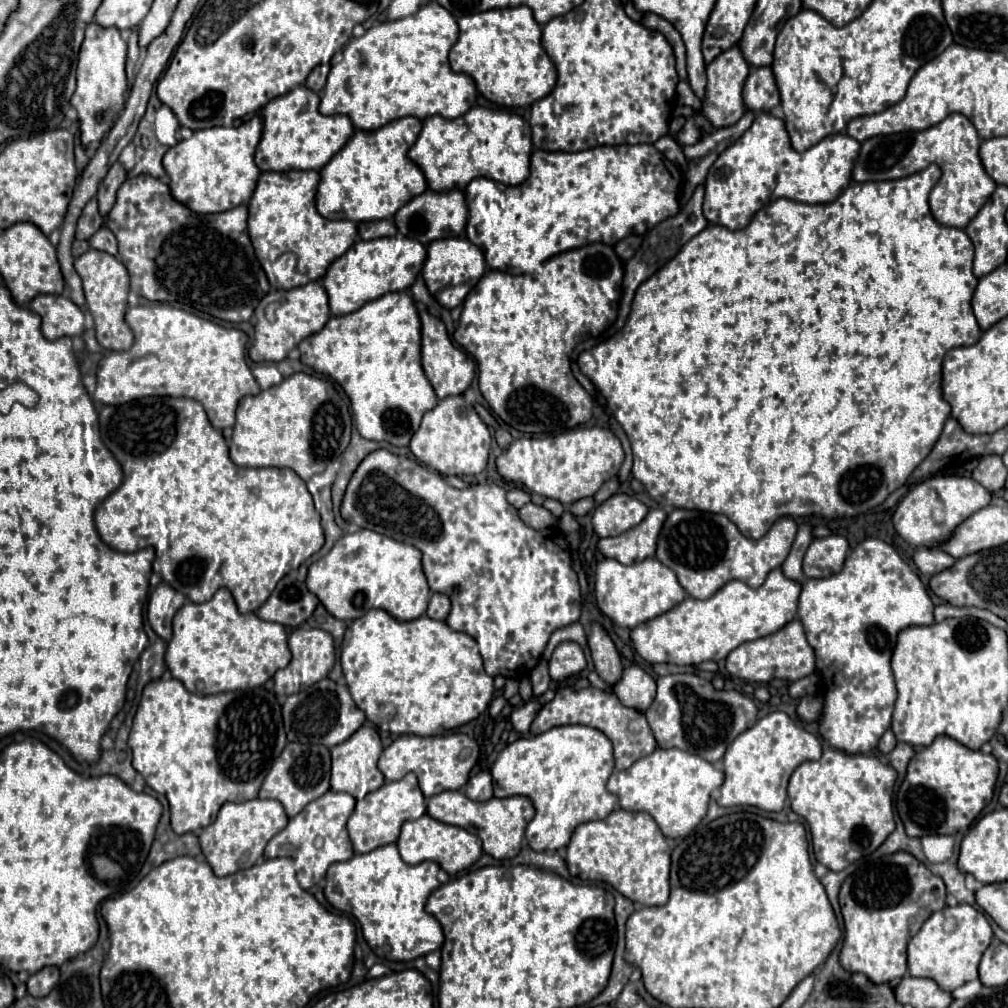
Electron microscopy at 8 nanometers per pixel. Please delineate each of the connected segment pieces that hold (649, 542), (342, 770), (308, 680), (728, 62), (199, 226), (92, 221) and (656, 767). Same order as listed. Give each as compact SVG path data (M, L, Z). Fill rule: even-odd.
M649 510L649 514L643 518L641 524L631 528L629 532L623 532L621 536L609 536L601 538L597 542L599 552L605 558L619 560L621 564L635 564L637 560L645 560L655 556L657 536L665 522L665 510Z
M361 726L349 740L345 740L343 744L337 744L335 748L331 748L331 790L333 792L347 792L357 800L363 800L365 794L377 790L385 778L377 768L377 760L381 756L381 740L379 734L371 728L371 726Z
M297 628L293 630L293 634L289 636L289 650L293 654L291 662L287 664L287 668L279 670L273 680L275 680L275 692L277 694L297 694L303 688L327 678L327 674L331 672L333 664L335 664L335 648L333 648L333 638L329 632L319 630L319 628Z
M733 46L721 52L721 56L717 56L713 62L707 64L707 98L703 102L703 110L696 111L689 106L678 106L674 111L674 117L703 114L715 128L725 128L725 126L735 124L747 110L741 98L741 90L743 90L743 82L747 74L749 74L749 64L745 62L739 46Z
M143 174L123 182L107 228L119 242L117 260L129 272L131 292L151 302L193 306L195 300L197 312L225 322L245 322L269 292L267 276L247 236L247 206L221 214L195 214L173 200L167 184Z
M89 200L89 204L85 204L79 220L77 220L77 230L75 230L75 238L77 240L89 240L99 228L103 226L103 216L97 210L97 200Z
M657 748L649 756L637 760L627 770L615 770L607 782L607 790L619 798L627 812L649 812L665 838L685 838L707 814L711 792L721 786L723 770L695 754L679 748Z

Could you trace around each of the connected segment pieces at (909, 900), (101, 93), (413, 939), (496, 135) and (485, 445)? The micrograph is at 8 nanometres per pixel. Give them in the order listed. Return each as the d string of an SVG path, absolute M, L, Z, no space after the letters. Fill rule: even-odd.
M895 852L875 866L859 866L847 876L839 892L839 904L845 922L841 966L847 972L865 974L873 984L885 984L907 972L907 944L923 922L945 906L945 884L909 852Z
M91 22L85 30L85 40L79 50L77 60L77 88L71 98L79 114L79 128L81 128L81 142L87 146L89 142L101 142L103 136L109 132L113 120L119 116L125 104L127 94L127 76L125 76L125 54L127 44L121 38L121 32L113 26L103 28L97 22ZM99 112L107 112L101 122L95 120Z
M387 844L387 846L379 846L373 852L367 854L355 854L351 860L347 862L339 862L333 864L327 870L327 884L325 884L325 898L329 900L329 904L341 912L353 914L359 924L363 926L363 936L367 940L367 944L371 946L371 950L379 956L379 958L391 958L391 948L393 948L393 962L407 962L407 960L415 960L419 956L425 956L437 948L441 948L443 944L443 930L439 926L439 922L425 912L425 902L427 896L439 886L437 880L437 872L439 872L439 864L437 862L421 862L421 864L405 864L399 856L399 850L395 844Z
M477 106L455 120L445 120L443 116L425 118L423 130L409 150L409 160L423 170L427 186L433 192L463 192L479 176L507 186L523 184L529 178L531 150L531 128L521 116Z
M447 396L439 400L439 404L423 416L421 426L411 438L409 450L421 464L435 468L439 474L471 476L479 474L487 466L491 434L477 416L475 408L463 396Z

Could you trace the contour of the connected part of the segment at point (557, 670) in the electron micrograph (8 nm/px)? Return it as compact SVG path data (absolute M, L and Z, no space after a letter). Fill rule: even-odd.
M563 642L555 648L549 660L549 674L555 682L563 682L565 678L579 674L585 666L587 662L581 646L575 642Z

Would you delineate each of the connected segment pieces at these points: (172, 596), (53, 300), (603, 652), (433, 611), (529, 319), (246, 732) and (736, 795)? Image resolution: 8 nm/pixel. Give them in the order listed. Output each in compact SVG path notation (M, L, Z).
M161 582L149 598L147 620L153 632L161 636L165 642L171 640L171 620L183 604L185 604L185 596L165 582Z
M39 294L29 302L29 310L41 316L41 332L47 340L83 334L85 316L69 298Z
M599 624L591 626L589 648L591 648L591 656L593 656L593 664L595 664L597 674L609 686L615 686L623 676L623 664L621 664L619 652L615 650L615 644L611 642L609 634Z
M433 594L429 600L429 608L427 608L427 616L433 620L445 620L447 614L451 610L451 602L445 594Z
M587 244L549 258L531 278L535 284L531 290L525 290L523 276L511 276L497 270L485 272L477 288L465 298L453 338L475 358L479 366L479 390L493 412L519 432L551 436L577 428L593 416L593 400L571 374L569 356L587 332L599 334L615 322L621 298L623 260L607 244Z
M175 678L155 680L143 690L133 718L129 746L133 752L133 768L145 778L149 788L167 798L173 832L195 832L197 828L209 826L225 802L245 802L257 798L269 764L281 754L281 748L285 748L281 704L275 694L265 688L197 696L187 692Z
M785 712L767 714L761 720L757 720L753 728L747 728L745 732L741 732L741 736L737 736L737 740L727 748L727 752L723 756L725 782L719 788L717 804L719 806L739 806L739 804L757 806L767 812L779 812L785 806L787 782L789 782L789 776L793 774L793 770L807 760L819 760L819 758L821 758L821 742L811 732L807 732L803 726L799 726L799 722L789 718Z

